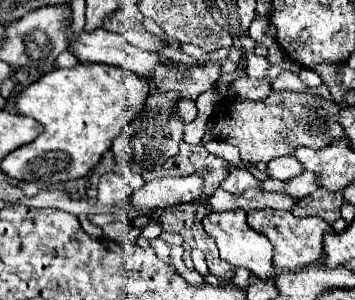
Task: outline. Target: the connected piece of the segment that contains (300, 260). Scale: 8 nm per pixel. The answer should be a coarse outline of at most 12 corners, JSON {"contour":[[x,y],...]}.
{"contour":[[255,209],[247,223],[273,245],[273,265],[297,271],[323,257],[317,215]]}

